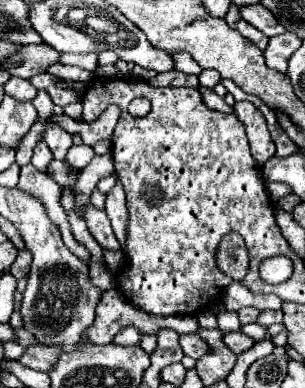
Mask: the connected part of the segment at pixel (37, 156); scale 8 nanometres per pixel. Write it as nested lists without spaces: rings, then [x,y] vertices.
[[[38,142],[34,148],[34,156],[32,156],[32,164],[36,166],[36,170],[40,172],[48,172],[48,164],[52,162],[52,152],[44,142]]]

